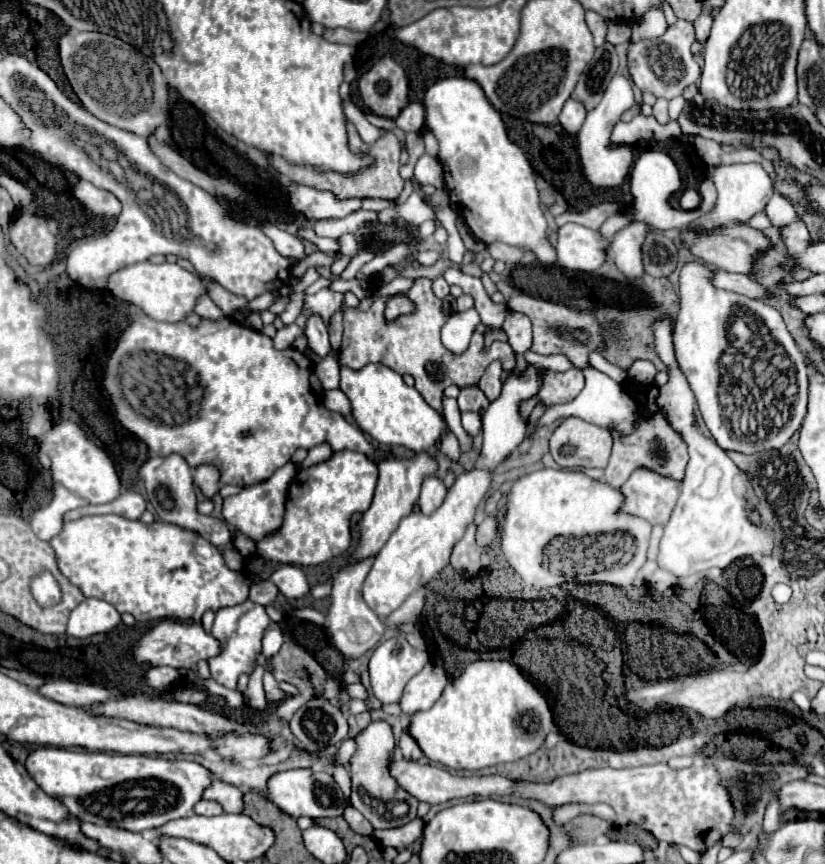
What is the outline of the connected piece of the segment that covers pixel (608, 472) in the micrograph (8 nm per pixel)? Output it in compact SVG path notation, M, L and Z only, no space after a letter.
M650 404L650 416L640 414L640 424L636 434L630 434L628 438L620 438L616 432L612 432L614 436L614 448L612 448L612 456L610 456L610 464L604 470L606 482L614 488L622 486L626 482L626 478L632 474L634 468L650 468L656 470L664 476L672 476L676 480L682 480L686 464L688 464L688 450L684 440L680 438L680 434L676 434L670 424L666 422L664 414Z

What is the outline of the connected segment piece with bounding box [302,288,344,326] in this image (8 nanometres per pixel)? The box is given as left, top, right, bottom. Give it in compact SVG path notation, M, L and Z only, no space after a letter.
M322 288L316 296L306 296L304 298L304 316L312 316L318 314L324 324L330 324L330 318L342 310L342 302L344 302L344 294L342 292L334 292L330 288Z

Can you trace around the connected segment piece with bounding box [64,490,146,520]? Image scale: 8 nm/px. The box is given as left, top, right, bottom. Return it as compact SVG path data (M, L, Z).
M132 490L122 492L114 502L102 504L102 506L84 506L80 510L70 510L68 514L64 514L64 520L74 520L74 518L82 518L84 514L120 514L124 518L130 520L138 520L142 516L142 512L146 510L146 500Z

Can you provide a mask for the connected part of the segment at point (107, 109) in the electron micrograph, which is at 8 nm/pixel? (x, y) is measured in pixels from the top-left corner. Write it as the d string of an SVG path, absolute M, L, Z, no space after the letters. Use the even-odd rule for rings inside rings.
M68 32L60 38L60 60L64 74L68 82L72 84L72 90L80 98L80 104L96 118L100 118L106 124L112 124L116 128L122 128L126 132L138 134L142 138L154 136L156 128L162 126L168 118L168 84L164 80L162 70L158 64L140 54L136 48L128 46L120 38L100 34L100 32Z

